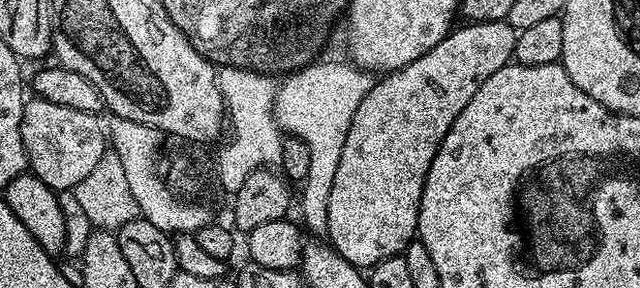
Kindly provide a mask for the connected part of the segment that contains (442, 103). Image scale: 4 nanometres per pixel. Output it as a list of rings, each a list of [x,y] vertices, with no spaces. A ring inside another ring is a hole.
[[[496,19],[486,23],[469,23],[464,26],[458,26],[450,31],[447,37],[443,37],[443,41],[439,41],[439,45],[435,45],[435,49],[423,53],[423,57],[411,61],[403,69],[388,72],[384,77],[378,78],[367,93],[367,97],[363,97],[363,101],[359,101],[359,109],[355,109],[355,117],[351,117],[351,129],[347,129],[347,141],[343,141],[343,153],[339,153],[339,169],[335,169],[335,185],[331,185],[331,201],[327,204],[328,242],[332,243],[334,249],[344,259],[351,261],[351,265],[362,269],[371,269],[379,261],[404,252],[406,245],[416,236],[419,205],[423,197],[423,185],[427,181],[427,169],[431,169],[431,161],[435,161],[435,153],[439,149],[443,137],[447,137],[455,117],[459,117],[459,113],[463,113],[463,105],[467,105],[467,101],[471,101],[471,97],[475,97],[475,89],[479,89],[479,85],[483,85],[483,81],[487,81],[487,77],[491,77],[491,73],[499,73],[499,69],[503,69],[513,59],[518,31],[508,21]]]

